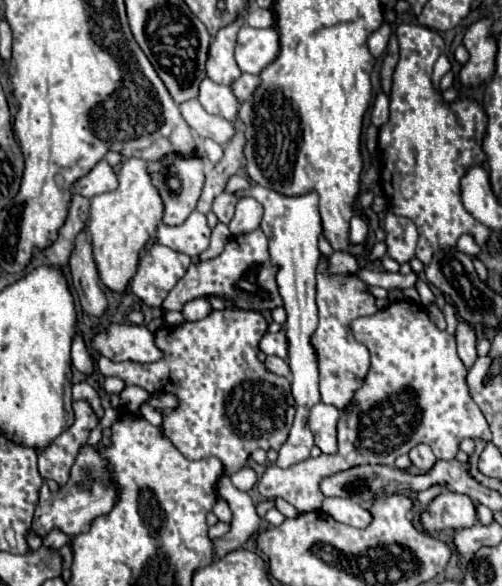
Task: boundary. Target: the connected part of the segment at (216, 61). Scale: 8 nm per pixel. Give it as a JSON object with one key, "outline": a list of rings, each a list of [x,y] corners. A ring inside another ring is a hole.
{"outline":[[[237,16],[235,22],[219,28],[219,32],[211,38],[211,46],[207,52],[207,76],[217,82],[229,86],[237,76],[241,76],[241,70],[237,68],[237,62],[233,58],[235,38],[239,28],[243,26],[243,16]]]}

